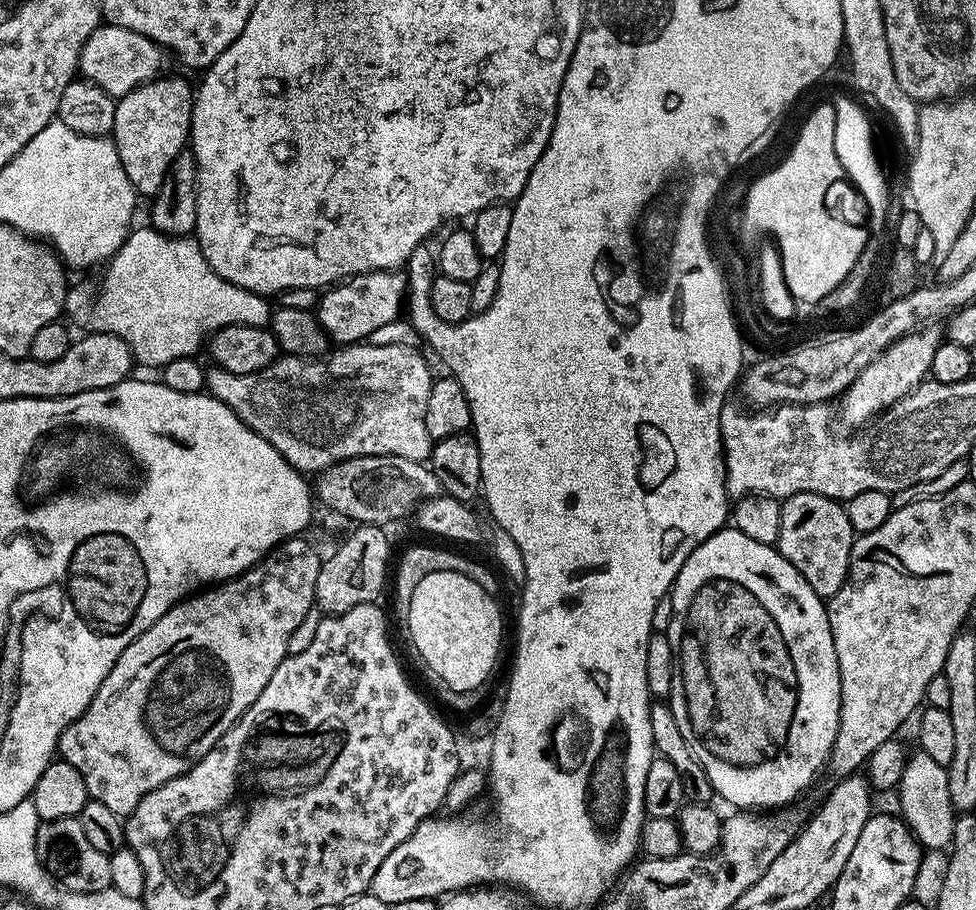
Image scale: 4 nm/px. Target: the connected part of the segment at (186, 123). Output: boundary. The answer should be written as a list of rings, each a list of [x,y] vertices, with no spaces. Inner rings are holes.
[[[161,74],[155,80],[131,88],[116,100],[114,110],[110,139],[116,143],[126,178],[130,178],[137,193],[145,198],[158,194],[174,158],[185,151],[192,131],[193,85],[188,85],[180,76],[168,75]]]

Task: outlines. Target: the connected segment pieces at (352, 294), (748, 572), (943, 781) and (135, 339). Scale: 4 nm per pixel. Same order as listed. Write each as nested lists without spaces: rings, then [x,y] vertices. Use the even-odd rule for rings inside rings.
[[[399,271],[390,272],[364,272],[361,276],[353,276],[341,283],[332,286],[321,295],[320,303],[314,309],[316,321],[324,327],[324,333],[328,335],[329,341],[340,346],[359,344],[367,341],[382,326],[401,319],[402,309],[406,304],[406,280]]]
[[[734,526],[721,528],[692,551],[673,582],[670,595],[672,621],[666,635],[678,657],[679,683],[684,683],[684,704],[673,699],[670,707],[674,722],[681,724],[682,738],[692,747],[698,762],[706,770],[713,793],[721,796],[726,803],[733,804],[731,807],[736,810],[780,810],[791,805],[788,803],[798,799],[800,792],[806,791],[815,782],[816,775],[825,771],[828,755],[832,753],[840,729],[840,671],[825,601],[810,590],[806,578],[802,578],[802,574],[798,574],[798,570],[794,570],[789,560],[773,545],[754,542],[754,538],[746,538],[746,534]]]
[[[919,750],[913,751],[902,770],[902,778],[898,785],[899,792],[900,809],[898,812],[912,831],[912,835],[925,849],[947,849],[952,843],[954,822],[958,815],[956,807],[950,802],[948,769],[938,766],[938,762],[930,758],[930,754]]]
[[[151,226],[133,227],[104,270],[104,281],[97,296],[88,288],[69,287],[64,312],[73,325],[76,323],[84,328],[80,330],[109,332],[122,338],[130,346],[132,359],[137,365],[163,369],[165,364],[174,362],[174,358],[196,356],[199,348],[201,351],[205,347],[208,337],[222,326],[262,328],[272,319],[273,309],[268,308],[269,301],[258,292],[226,282],[226,278],[218,275],[210,262],[206,262],[199,242],[192,236],[167,236]]]

